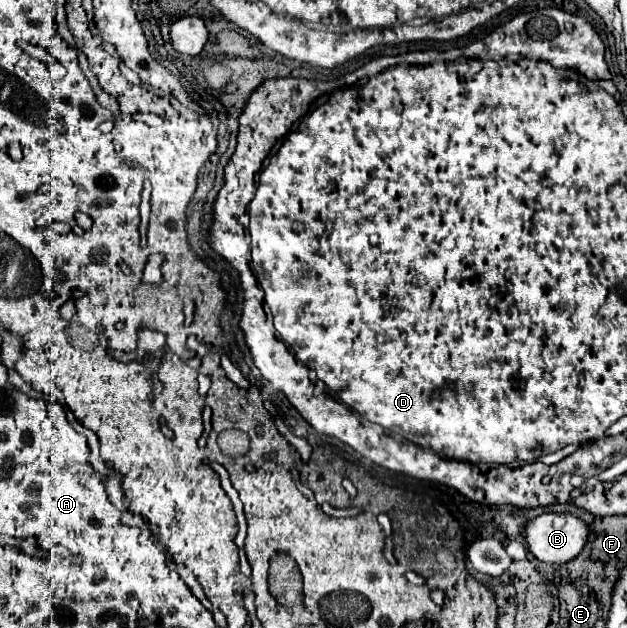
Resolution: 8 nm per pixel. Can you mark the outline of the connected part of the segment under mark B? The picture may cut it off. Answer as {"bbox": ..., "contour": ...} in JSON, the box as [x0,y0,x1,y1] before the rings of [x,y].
{"bbox":[526,514,590,562],"contour":[[[542,514],[526,524],[530,552],[542,562],[570,562],[588,542],[590,526],[574,514]]]}

